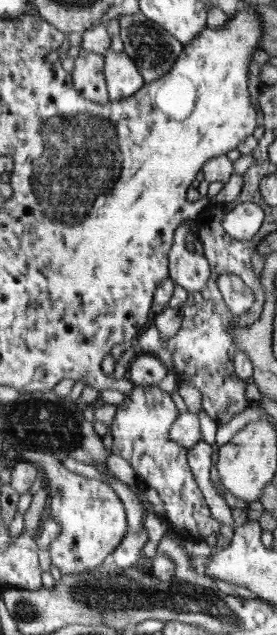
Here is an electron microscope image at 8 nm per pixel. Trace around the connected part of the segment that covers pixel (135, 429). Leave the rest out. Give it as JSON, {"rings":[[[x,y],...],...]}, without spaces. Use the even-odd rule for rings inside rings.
{"rings":[[[136,386],[132,392],[126,395],[126,399],[117,406],[117,412],[111,424],[112,429],[112,447],[111,454],[126,459],[133,467],[136,479],[139,485],[154,487],[165,503],[166,521],[169,521],[171,531],[174,531],[179,537],[183,533],[180,531],[190,531],[194,537],[210,537],[218,535],[218,521],[210,515],[209,507],[206,507],[206,501],[199,485],[196,485],[194,474],[190,469],[189,463],[186,463],[186,448],[178,445],[171,439],[172,424],[178,419],[179,413],[172,396],[160,389],[158,386]]]}

